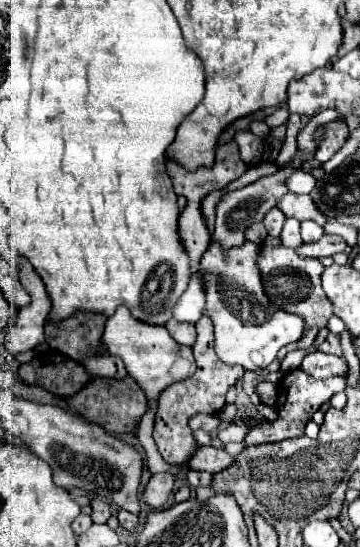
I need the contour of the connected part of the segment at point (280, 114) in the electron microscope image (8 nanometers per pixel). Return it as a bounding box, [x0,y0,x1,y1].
[265,109,289,129]

